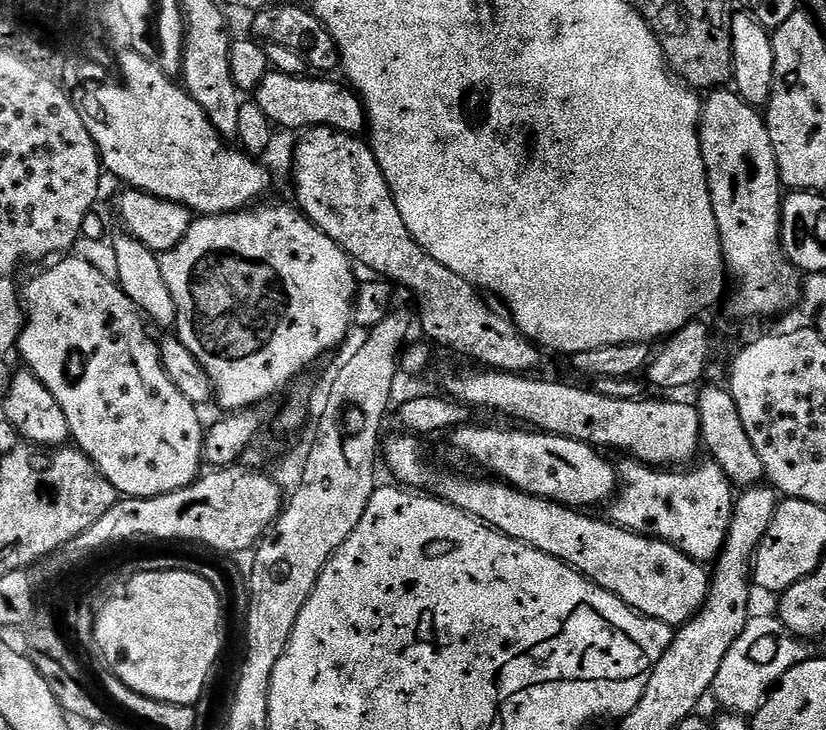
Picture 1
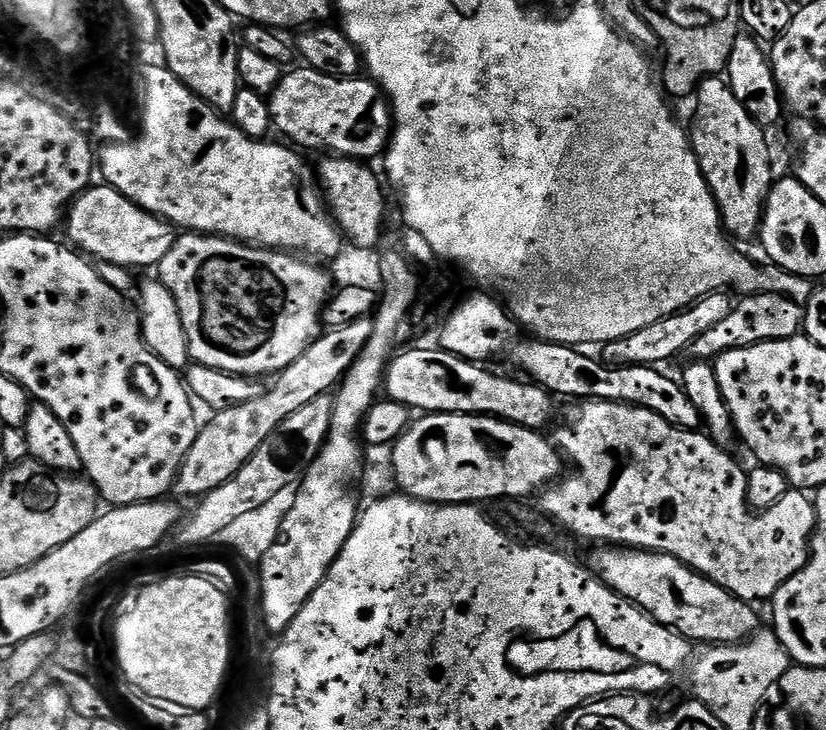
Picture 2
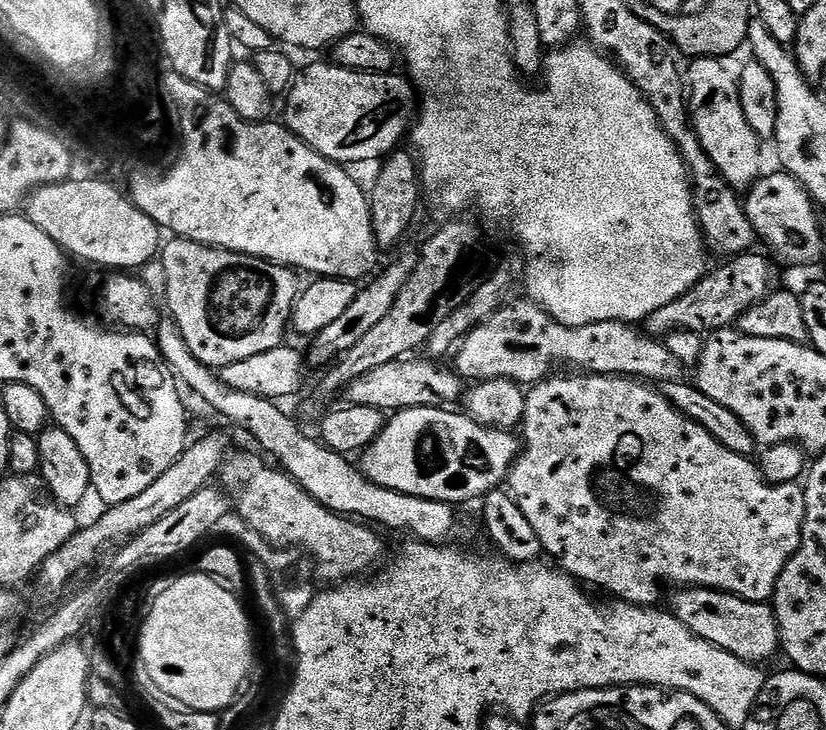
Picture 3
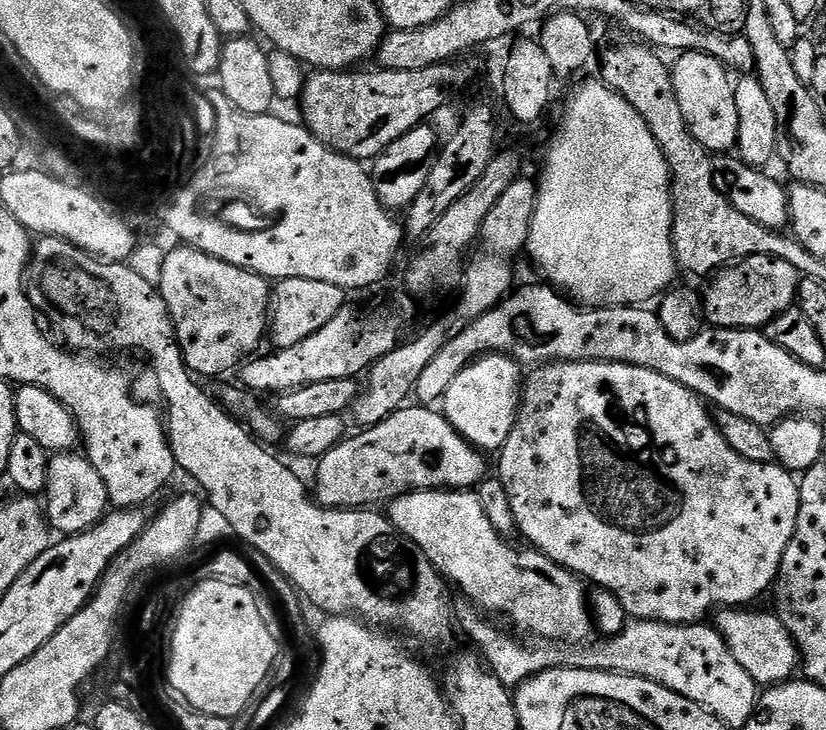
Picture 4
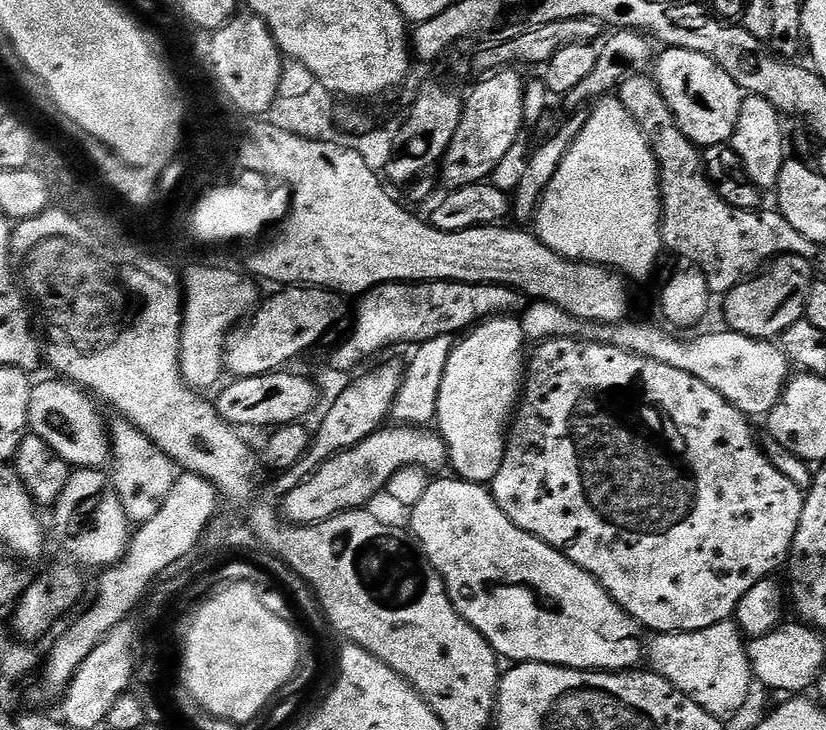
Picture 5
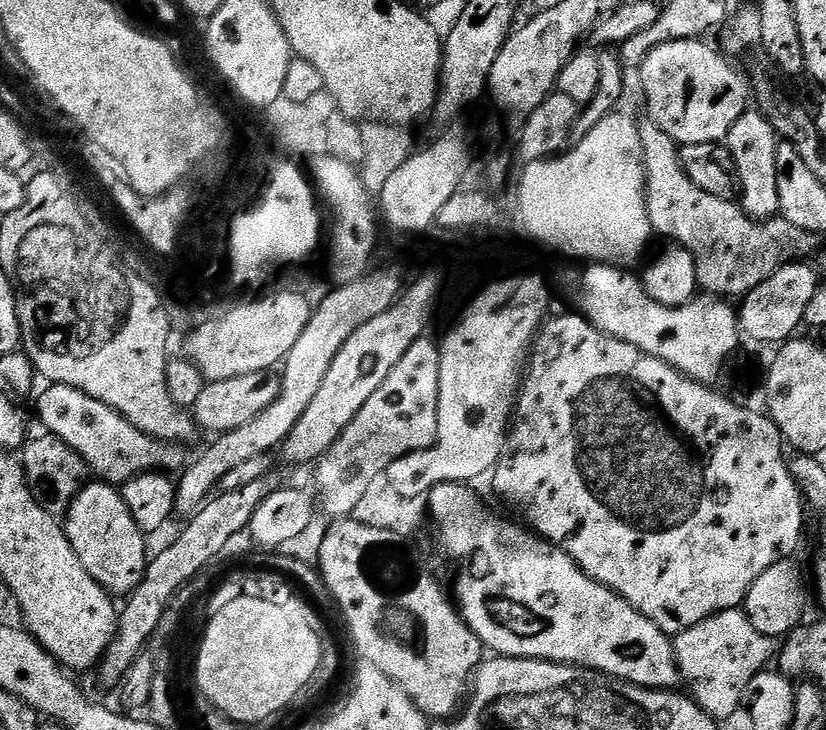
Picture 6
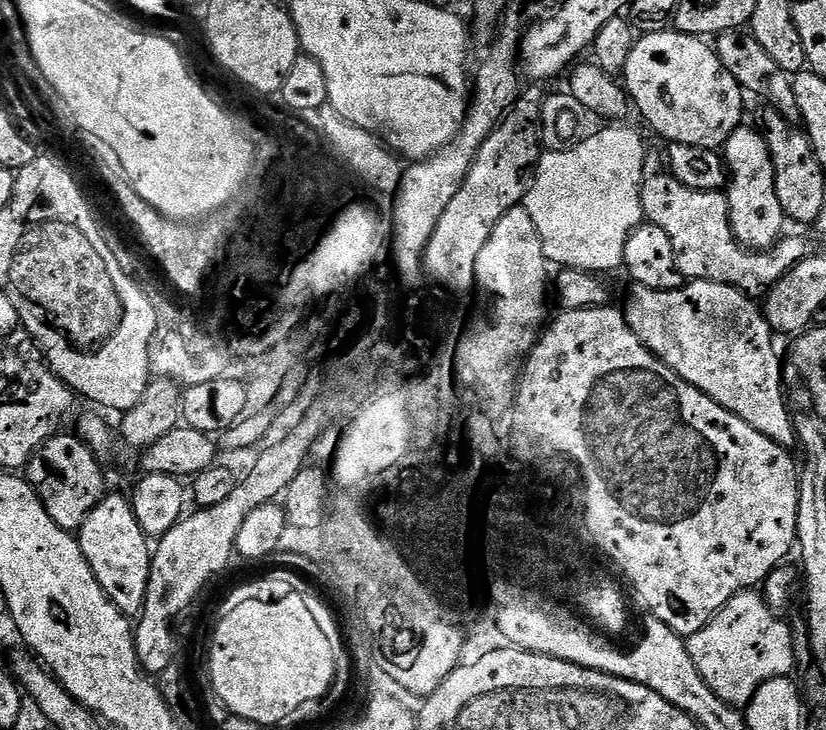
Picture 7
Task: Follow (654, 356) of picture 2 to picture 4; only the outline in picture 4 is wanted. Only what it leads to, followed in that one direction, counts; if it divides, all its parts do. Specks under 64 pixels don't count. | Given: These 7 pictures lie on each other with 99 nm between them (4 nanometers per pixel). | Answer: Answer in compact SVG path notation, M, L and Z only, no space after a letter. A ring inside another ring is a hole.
M751 256L731 268L715 273L712 285L703 289L704 314L714 328L762 330L774 318L788 312L800 294L800 271L788 260L777 256Z

